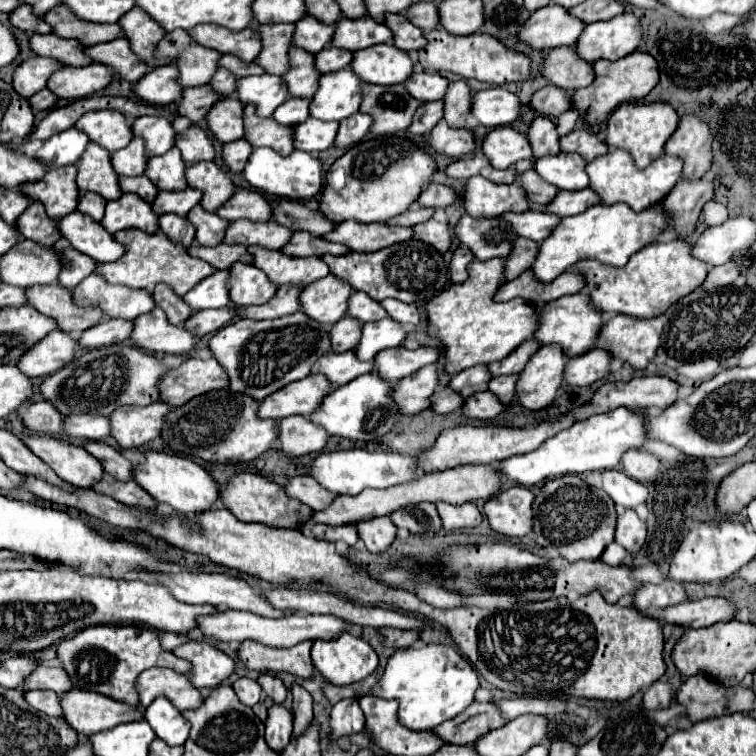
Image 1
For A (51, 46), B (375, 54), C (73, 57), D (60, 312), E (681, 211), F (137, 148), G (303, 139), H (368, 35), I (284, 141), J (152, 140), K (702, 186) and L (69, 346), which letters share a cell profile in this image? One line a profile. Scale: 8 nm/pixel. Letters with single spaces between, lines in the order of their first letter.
A C
B
D
E K
F
G
H
I
J
L

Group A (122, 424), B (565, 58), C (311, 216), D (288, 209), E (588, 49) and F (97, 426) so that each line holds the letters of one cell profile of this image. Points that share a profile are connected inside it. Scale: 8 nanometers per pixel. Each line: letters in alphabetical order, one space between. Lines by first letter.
A
B
C D
E
F

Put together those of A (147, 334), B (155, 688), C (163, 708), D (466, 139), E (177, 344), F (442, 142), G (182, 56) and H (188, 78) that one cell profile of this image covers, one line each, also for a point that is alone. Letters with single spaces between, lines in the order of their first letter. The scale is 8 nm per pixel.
A E
B
C
D F
G H

